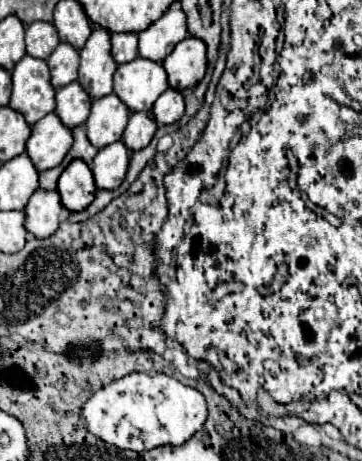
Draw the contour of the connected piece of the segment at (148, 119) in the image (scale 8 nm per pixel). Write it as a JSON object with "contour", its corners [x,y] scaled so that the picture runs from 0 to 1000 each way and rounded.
{"contour":[[[417,239],[367,243],[345,278],[345,291],[340,291],[340,308],[351,312],[356,325],[390,325],[417,308],[428,282],[434,282],[434,265]]]}

